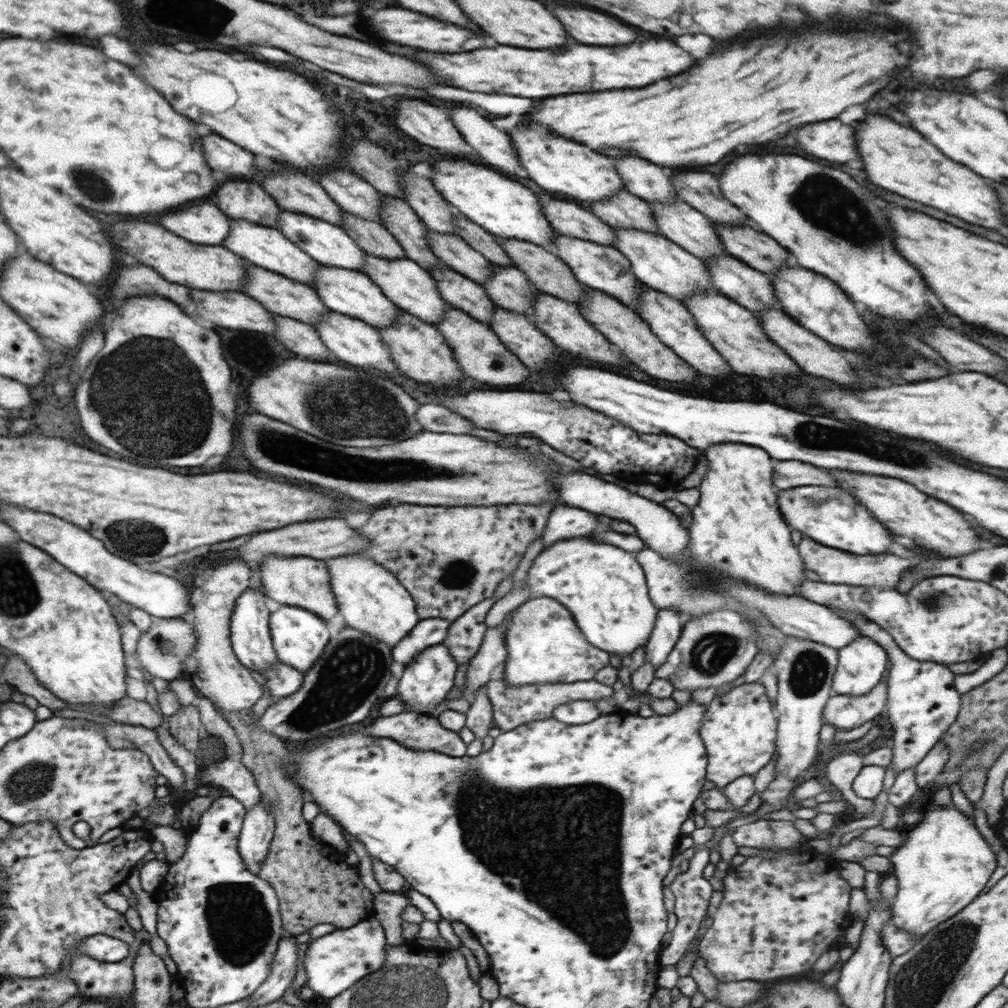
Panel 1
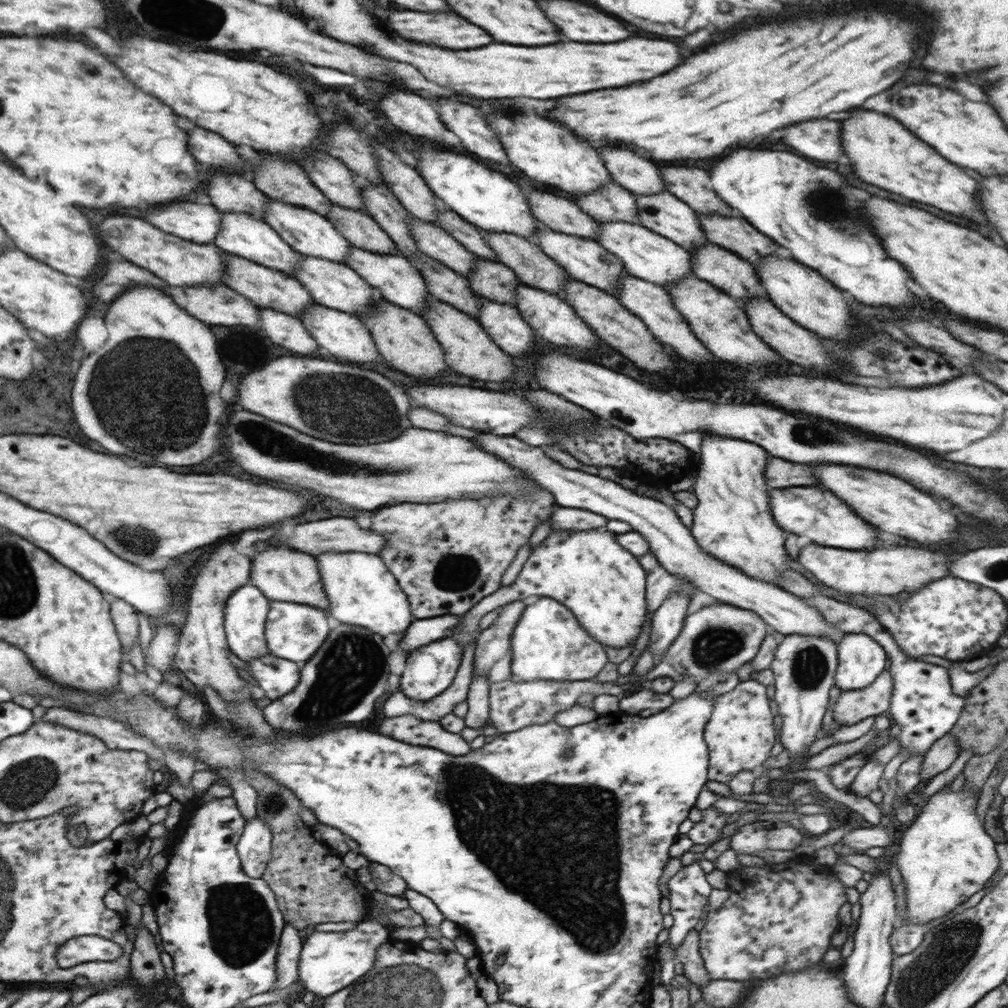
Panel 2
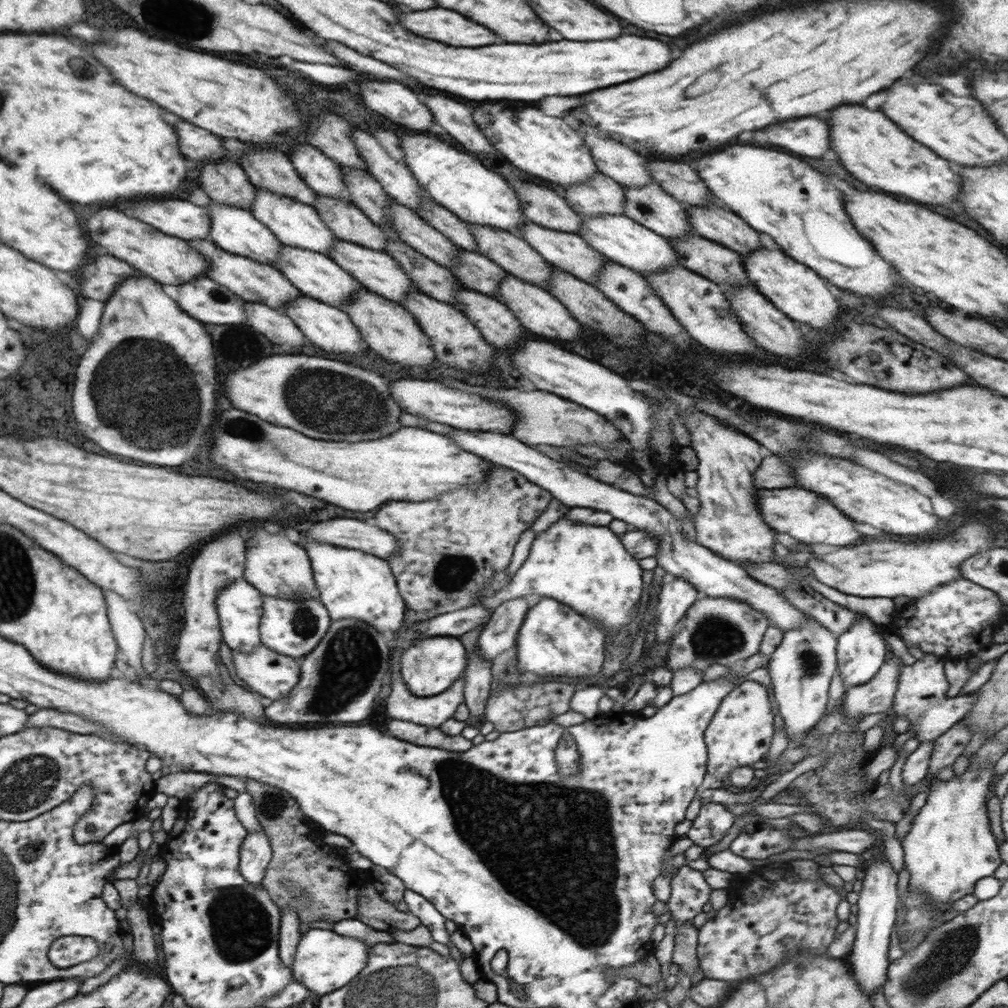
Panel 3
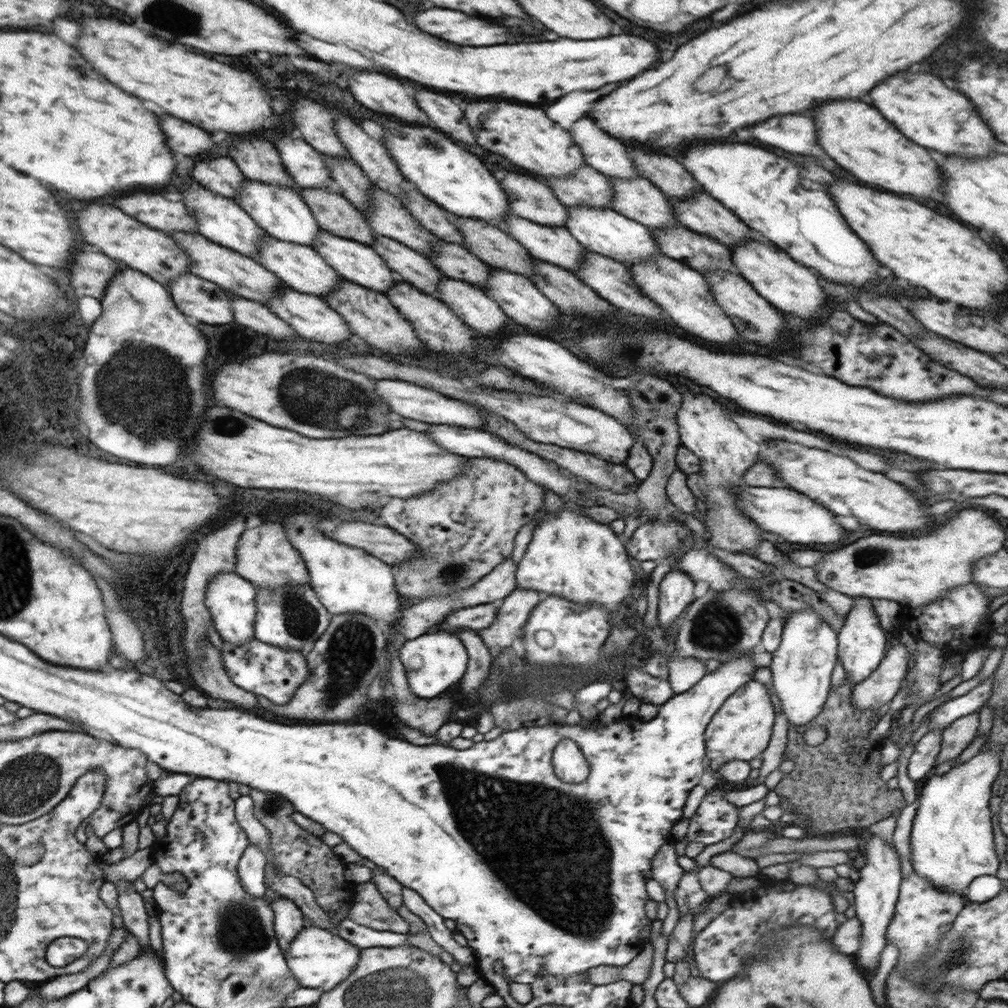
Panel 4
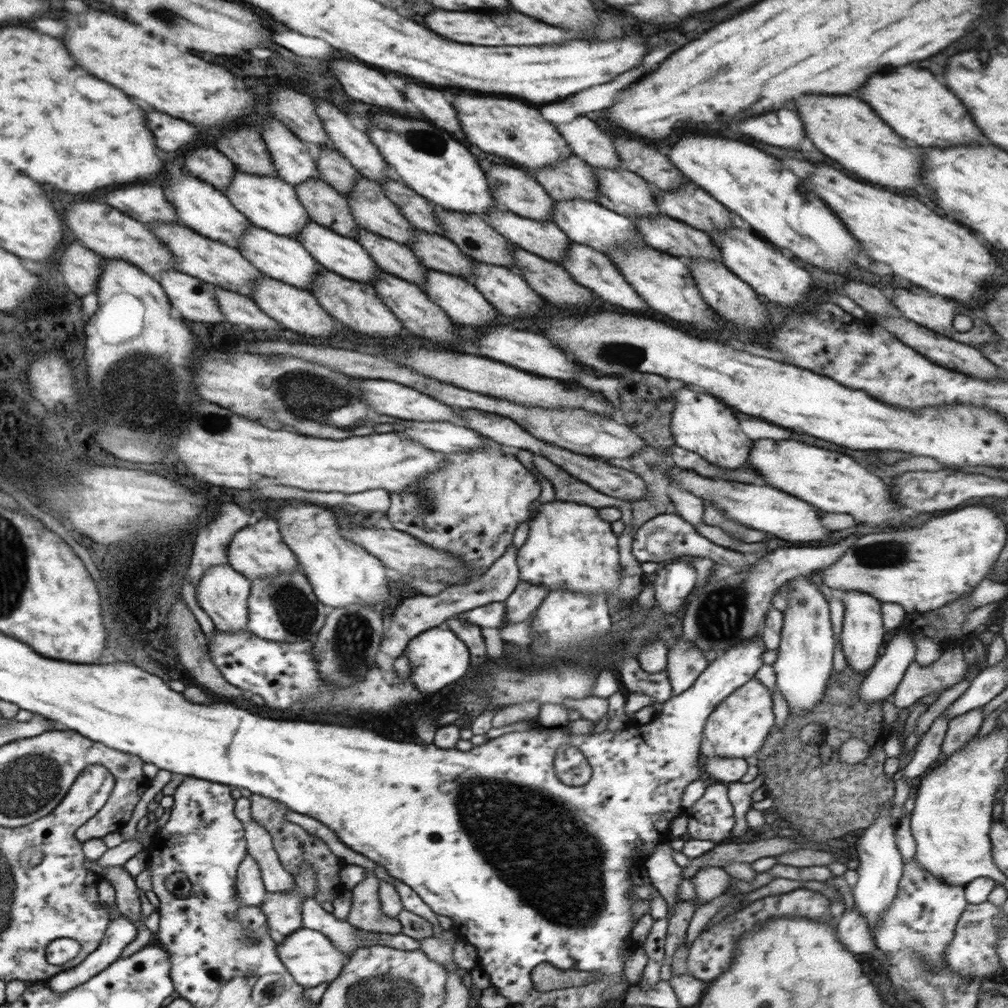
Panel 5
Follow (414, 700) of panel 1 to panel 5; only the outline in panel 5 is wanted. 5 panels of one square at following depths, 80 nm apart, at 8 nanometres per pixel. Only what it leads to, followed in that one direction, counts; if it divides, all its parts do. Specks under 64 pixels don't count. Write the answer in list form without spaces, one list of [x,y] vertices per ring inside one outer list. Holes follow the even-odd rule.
[[[443,626],[435,627],[410,640],[405,652],[412,668],[412,682],[420,690],[428,690],[426,694],[434,694],[434,690],[442,690],[444,686],[460,680],[470,670],[471,656],[461,636],[454,634]]]

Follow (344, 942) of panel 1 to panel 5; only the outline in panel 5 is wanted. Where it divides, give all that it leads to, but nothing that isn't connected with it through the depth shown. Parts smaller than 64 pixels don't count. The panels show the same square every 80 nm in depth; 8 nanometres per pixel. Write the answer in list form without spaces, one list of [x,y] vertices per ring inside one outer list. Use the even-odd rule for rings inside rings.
[[[301,928],[277,943],[277,955],[294,982],[307,989],[322,983],[330,984],[341,973],[352,952],[341,952],[327,936],[317,930]]]

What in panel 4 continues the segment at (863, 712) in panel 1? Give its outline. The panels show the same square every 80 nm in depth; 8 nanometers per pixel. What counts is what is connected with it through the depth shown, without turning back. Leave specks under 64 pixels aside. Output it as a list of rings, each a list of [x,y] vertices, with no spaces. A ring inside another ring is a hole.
[[[891,642],[874,672],[863,682],[854,685],[851,692],[853,705],[859,709],[877,711],[890,702],[905,681],[910,657],[911,654],[903,643]]]

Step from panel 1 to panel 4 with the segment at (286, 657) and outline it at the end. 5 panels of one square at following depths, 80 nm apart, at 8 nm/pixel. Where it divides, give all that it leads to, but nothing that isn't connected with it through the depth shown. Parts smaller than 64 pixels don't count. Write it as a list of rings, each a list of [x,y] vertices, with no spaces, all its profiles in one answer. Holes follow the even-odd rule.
[[[284,585],[283,587],[262,588],[256,586],[256,622],[254,637],[258,641],[280,649],[306,653],[316,643],[316,638],[328,629],[333,616],[330,615],[311,585]]]

